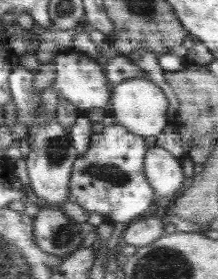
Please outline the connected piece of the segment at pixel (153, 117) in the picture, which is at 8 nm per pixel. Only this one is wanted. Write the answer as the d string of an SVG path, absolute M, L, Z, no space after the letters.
M129 78L113 88L112 101L108 112L114 115L115 122L126 126L130 133L146 136L159 136L167 124L167 98L157 84L145 78Z

